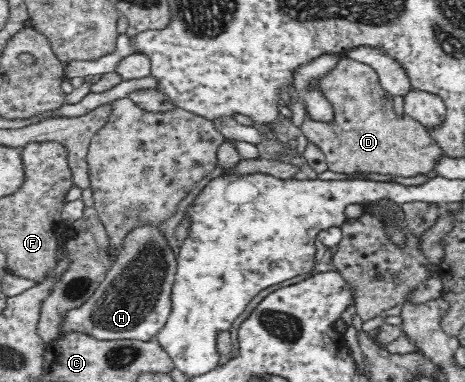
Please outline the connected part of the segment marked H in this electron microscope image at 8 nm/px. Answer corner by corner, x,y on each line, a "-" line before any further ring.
135,225
122,238
115,257
115,264
89,300
65,312
58,328
59,336
55,339
77,332
101,341
148,341
163,328
172,312
171,295
177,261
161,225

